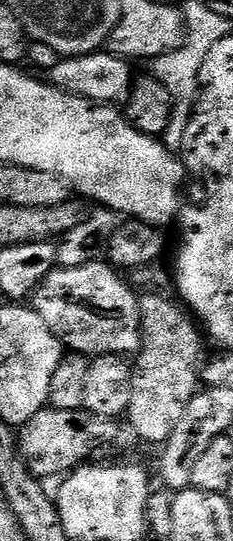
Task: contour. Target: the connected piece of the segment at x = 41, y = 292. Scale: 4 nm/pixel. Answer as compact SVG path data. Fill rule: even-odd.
M95 261L82 267L58 267L39 285L32 296L33 310L62 342L63 348L87 357L99 355L133 356L142 349L142 326L138 320L139 296L121 279L109 262Z

